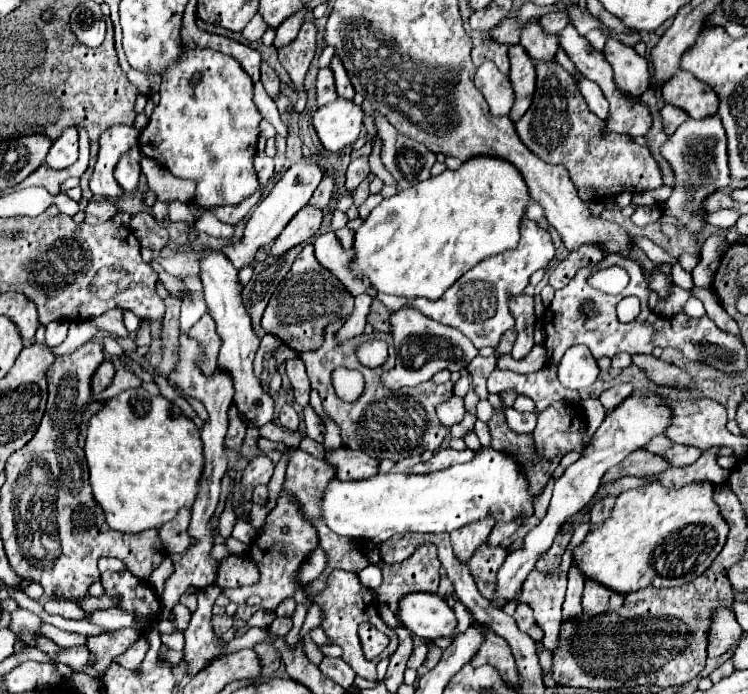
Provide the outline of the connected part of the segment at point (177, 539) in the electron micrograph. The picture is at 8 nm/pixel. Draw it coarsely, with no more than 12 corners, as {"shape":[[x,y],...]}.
{"shape":[[180,510],[158,528],[168,556],[190,548],[192,510]]}

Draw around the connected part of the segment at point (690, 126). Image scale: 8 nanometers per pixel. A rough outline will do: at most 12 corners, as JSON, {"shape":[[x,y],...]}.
{"shape":[[720,118],[686,120],[662,146],[674,172],[664,214],[694,238],[730,186]]}

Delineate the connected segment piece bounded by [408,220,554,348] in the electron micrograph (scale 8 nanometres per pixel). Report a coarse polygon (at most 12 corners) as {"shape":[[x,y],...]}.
{"shape":[[522,220],[516,250],[486,258],[444,298],[408,306],[496,348],[514,326],[508,298],[554,258],[550,234]]}

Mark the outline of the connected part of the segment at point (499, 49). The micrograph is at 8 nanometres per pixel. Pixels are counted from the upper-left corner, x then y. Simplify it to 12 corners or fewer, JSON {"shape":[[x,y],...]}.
{"shape":[[496,42],[472,48],[474,66],[492,60],[504,74],[510,70],[508,48]]}

